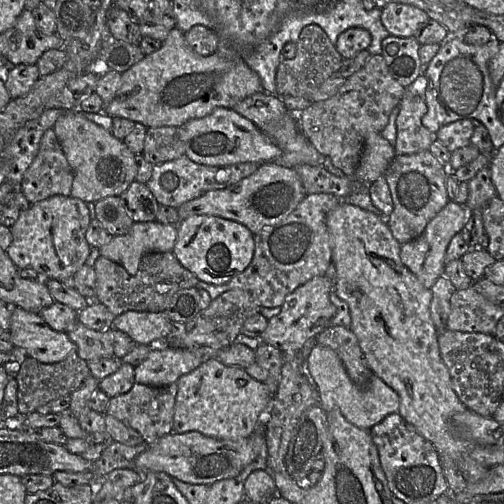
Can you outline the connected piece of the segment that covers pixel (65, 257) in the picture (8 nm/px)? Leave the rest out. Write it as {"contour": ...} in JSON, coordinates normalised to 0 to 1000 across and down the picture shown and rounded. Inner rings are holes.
{"contour":[[[107,387],[65,403],[24,446],[24,480],[12,500],[36,534],[62,532],[89,554],[123,558],[147,548],[169,524],[181,496],[169,466],[179,444],[179,423],[173,403],[141,389]]]}

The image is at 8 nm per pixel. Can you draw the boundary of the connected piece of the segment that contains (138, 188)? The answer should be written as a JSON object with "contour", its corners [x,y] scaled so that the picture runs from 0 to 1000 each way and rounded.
{"contour":[[[264,359],[238,387],[266,440],[308,438],[317,405],[292,371],[290,363]]]}

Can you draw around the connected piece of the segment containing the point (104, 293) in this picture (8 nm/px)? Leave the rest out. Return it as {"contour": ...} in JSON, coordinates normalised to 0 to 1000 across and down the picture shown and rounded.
{"contour":[[[343,498],[290,504],[268,546],[202,506],[192,512],[185,532],[190,542],[188,597],[208,605],[228,627],[252,617],[323,619],[351,577],[389,569],[395,558],[385,542],[355,520]]]}

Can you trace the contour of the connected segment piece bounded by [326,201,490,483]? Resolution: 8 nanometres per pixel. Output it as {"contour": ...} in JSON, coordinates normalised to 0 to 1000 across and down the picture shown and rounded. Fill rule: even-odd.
{"contour":[[[675,401],[669,411],[653,421],[647,435],[647,444],[655,468],[657,486],[657,518],[667,532],[667,563],[665,579],[669,587],[690,603],[696,627],[696,649],[694,653],[706,665],[714,690],[722,700],[726,716],[740,736],[752,750],[756,750],[772,768],[788,778],[794,802],[790,821],[800,831],[817,843],[825,855],[841,867],[845,873],[855,877],[865,891],[875,921],[875,907],[891,907],[901,915],[911,935],[917,938],[927,958],[944,958],[964,944],[964,938],[972,929],[964,929],[948,921],[931,903],[931,881],[911,869],[907,869],[897,851],[897,829],[903,821],[917,819],[927,813],[925,806],[911,794],[909,786],[901,778],[895,760],[895,748],[891,736],[877,716],[871,683],[869,683],[869,659],[855,633],[853,603],[857,597],[855,573],[847,573],[827,554],[827,550],[798,522],[794,512],[796,484],[780,470],[770,446],[770,431],[754,431],[752,427],[726,419],[714,411]]]}

